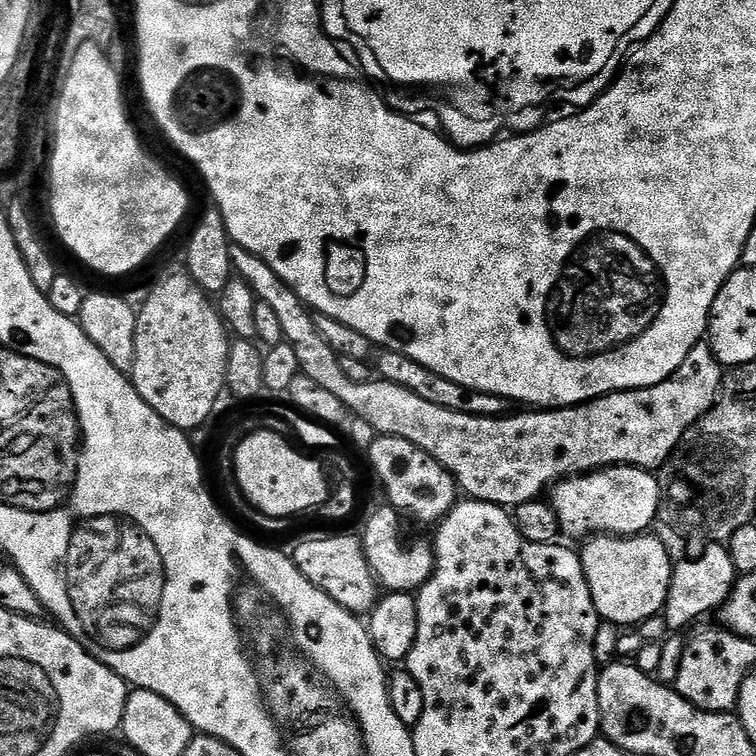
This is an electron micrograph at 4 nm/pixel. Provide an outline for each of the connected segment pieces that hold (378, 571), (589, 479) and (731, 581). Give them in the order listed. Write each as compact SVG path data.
M383 506L364 524L364 532L360 536L360 544L366 554L366 562L370 566L372 575L376 577L379 587L388 592L420 591L421 586L432 576L436 569L436 553L433 545L412 544L407 548L400 541L401 513L391 506Z
M609 466L560 481L551 489L550 503L558 514L560 531L565 537L638 536L647 533L652 523L657 523L660 482L646 468Z
M723 543L704 544L701 549L698 556L682 561L679 559L673 565L670 590L662 613L662 620L672 630L685 631L704 614L717 611L728 600L738 579L736 567Z

